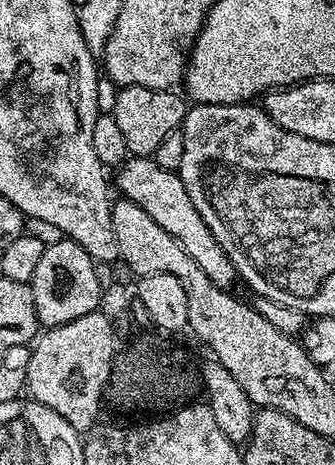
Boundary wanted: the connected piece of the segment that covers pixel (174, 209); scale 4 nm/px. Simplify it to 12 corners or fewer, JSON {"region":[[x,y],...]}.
{"region":[[128,157],[114,187],[146,209],[214,285],[236,266],[177,172]]}

